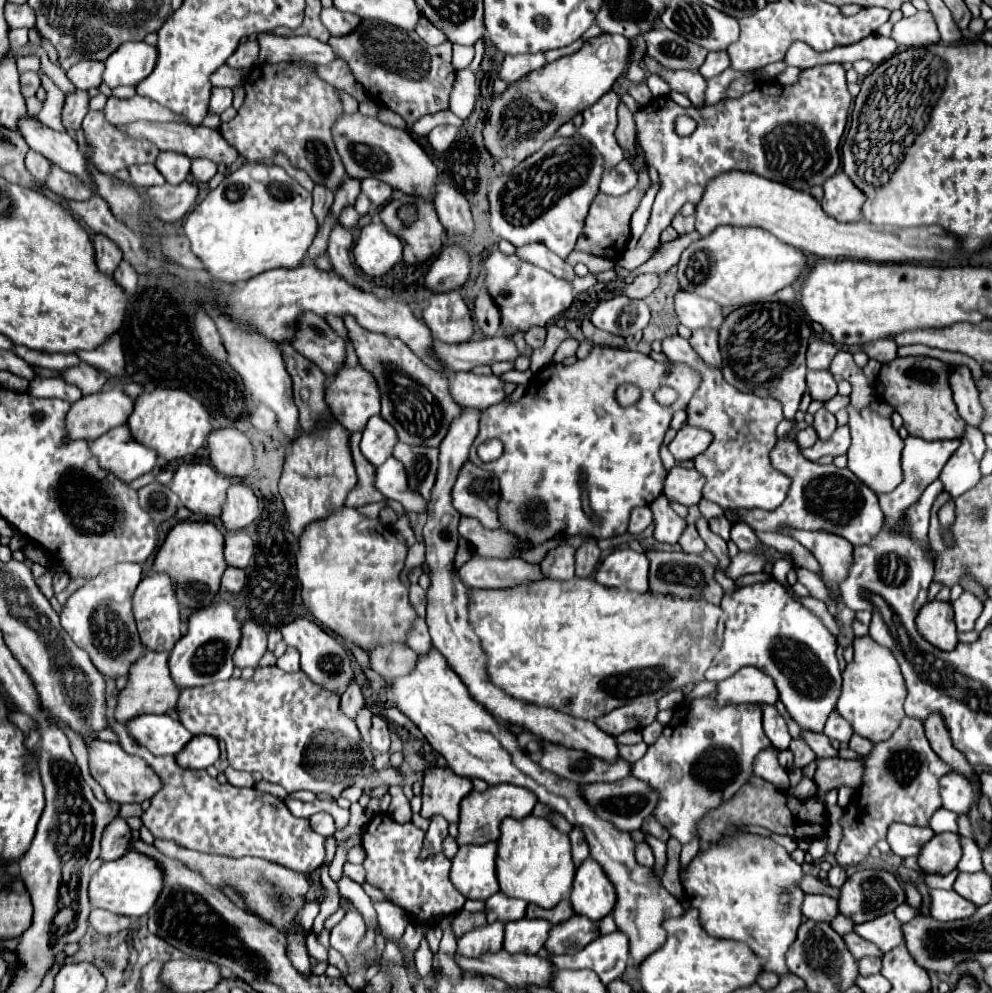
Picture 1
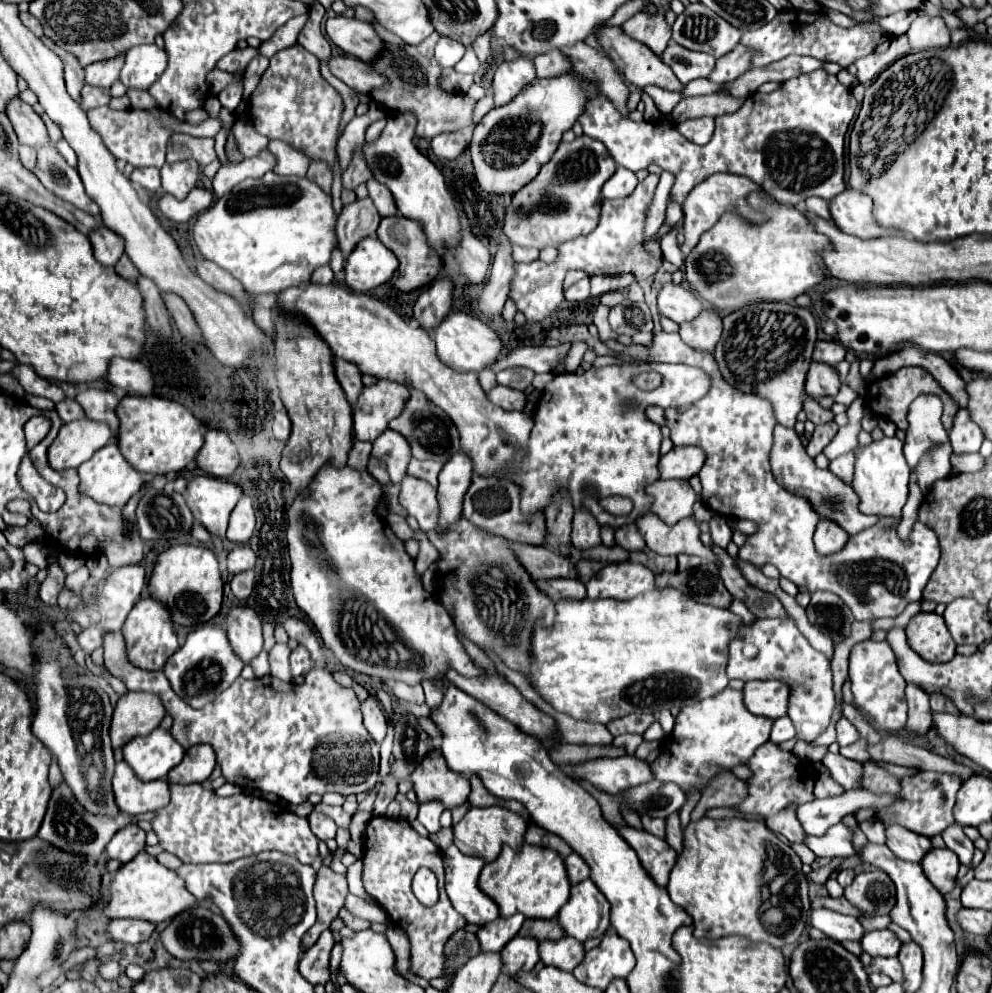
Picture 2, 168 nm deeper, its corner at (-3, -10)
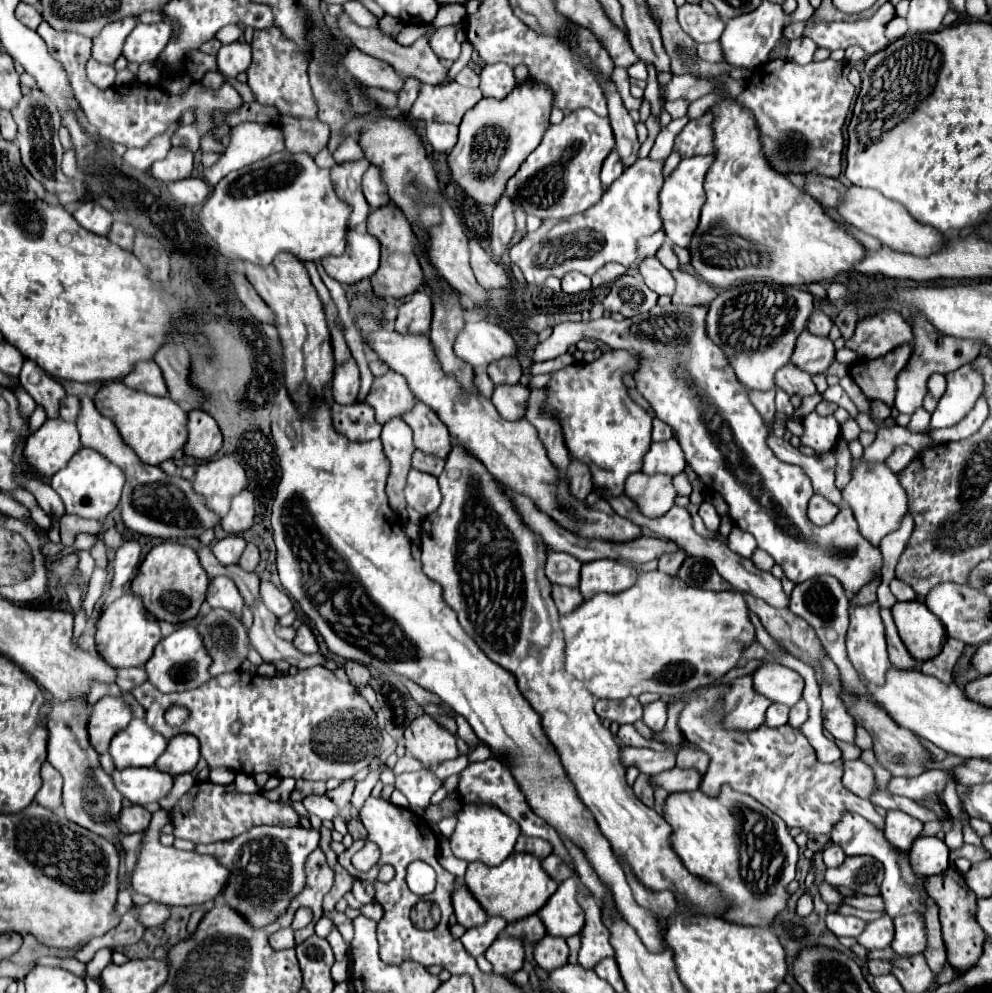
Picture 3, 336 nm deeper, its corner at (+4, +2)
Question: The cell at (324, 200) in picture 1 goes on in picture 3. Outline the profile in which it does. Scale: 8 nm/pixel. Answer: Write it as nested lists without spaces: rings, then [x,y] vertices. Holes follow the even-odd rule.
[[[282,116],[280,126],[286,140],[286,150],[292,154],[306,152],[312,158],[326,148],[330,138],[330,128],[318,120],[300,120],[292,116]]]

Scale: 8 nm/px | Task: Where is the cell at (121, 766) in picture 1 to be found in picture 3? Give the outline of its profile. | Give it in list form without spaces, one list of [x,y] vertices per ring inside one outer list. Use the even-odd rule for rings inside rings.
[[[156,768],[148,770],[114,770],[112,780],[116,790],[132,804],[158,802],[172,788],[172,776]]]

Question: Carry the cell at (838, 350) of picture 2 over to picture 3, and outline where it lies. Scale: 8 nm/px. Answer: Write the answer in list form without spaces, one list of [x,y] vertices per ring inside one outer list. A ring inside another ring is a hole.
[[[814,310],[812,316],[810,316],[810,320],[808,320],[808,330],[812,334],[816,334],[816,336],[828,336],[830,328],[832,328],[832,320],[824,312]]]

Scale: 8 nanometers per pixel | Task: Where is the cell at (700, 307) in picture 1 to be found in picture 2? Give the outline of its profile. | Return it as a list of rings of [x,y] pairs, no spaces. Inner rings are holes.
[[[673,282],[663,284],[663,288],[657,294],[657,304],[659,304],[659,312],[677,324],[693,320],[703,306],[701,300],[693,296],[691,290]]]

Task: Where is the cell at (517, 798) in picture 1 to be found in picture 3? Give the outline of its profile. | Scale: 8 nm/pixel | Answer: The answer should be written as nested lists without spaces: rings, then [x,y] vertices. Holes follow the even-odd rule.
[[[482,802],[480,806],[462,804],[462,808],[458,810],[458,824],[450,836],[450,846],[456,858],[462,858],[466,862],[480,860],[486,866],[496,866],[502,864],[514,852],[514,844],[518,836],[520,836],[520,828],[498,806],[486,802]]]

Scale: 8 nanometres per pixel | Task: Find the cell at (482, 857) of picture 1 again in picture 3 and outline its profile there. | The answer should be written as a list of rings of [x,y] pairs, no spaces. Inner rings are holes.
[[[454,882],[452,906],[454,906],[454,914],[456,914],[458,922],[460,922],[464,928],[480,926],[480,924],[484,924],[484,920],[488,918],[488,914],[484,912],[484,908],[480,906],[480,902],[472,896],[472,892],[468,890],[466,884]]]

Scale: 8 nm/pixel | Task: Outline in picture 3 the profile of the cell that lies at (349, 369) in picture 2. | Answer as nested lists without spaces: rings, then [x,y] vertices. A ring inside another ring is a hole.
[[[348,358],[336,368],[336,376],[332,382],[332,396],[338,404],[354,404],[360,388],[360,372],[354,358]]]

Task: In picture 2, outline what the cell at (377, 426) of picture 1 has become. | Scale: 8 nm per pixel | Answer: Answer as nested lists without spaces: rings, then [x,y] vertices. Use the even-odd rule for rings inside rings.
[[[385,430],[373,442],[373,454],[385,458],[391,482],[399,484],[407,476],[407,466],[411,462],[411,446],[403,434],[395,430]]]

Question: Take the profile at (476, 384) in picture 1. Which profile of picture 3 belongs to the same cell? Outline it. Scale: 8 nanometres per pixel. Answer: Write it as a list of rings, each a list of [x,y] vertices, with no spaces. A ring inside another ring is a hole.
[[[522,384],[516,386],[494,386],[492,402],[496,410],[500,412],[502,418],[506,420],[518,420],[524,416],[526,400],[528,400],[530,390]]]

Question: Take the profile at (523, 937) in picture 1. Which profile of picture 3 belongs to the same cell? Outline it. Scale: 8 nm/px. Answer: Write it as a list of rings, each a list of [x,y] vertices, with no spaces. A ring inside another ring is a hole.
[[[502,934],[496,942],[486,950],[486,960],[494,966],[494,974],[506,976],[512,972],[522,970],[524,966],[524,944],[512,936]]]

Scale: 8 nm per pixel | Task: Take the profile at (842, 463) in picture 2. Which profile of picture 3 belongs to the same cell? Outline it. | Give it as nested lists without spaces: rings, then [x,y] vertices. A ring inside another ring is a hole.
[[[840,438],[832,452],[836,452],[836,486],[842,490],[848,484],[852,470],[852,454],[848,450],[848,440]]]

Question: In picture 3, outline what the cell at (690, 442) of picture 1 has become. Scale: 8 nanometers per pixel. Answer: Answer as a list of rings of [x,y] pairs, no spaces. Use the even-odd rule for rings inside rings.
[[[670,438],[666,442],[652,442],[648,454],[644,456],[644,474],[670,474],[676,476],[686,468],[684,452],[680,450],[680,444]]]

